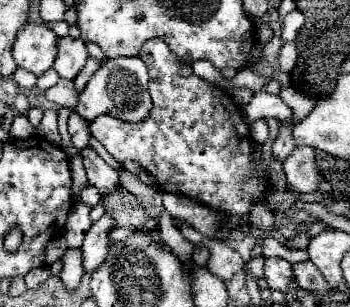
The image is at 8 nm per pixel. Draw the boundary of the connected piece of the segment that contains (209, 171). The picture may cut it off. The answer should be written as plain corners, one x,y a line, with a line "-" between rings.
163,40
145,42
139,58
149,68
149,92
153,98
151,114
139,124
121,122
113,116
99,116
89,126
91,134
107,148
107,152
119,164
127,160
143,164
147,172
155,176
161,190
199,200
207,206
217,208
219,212
247,214
251,210
253,200
265,198
269,184
251,166
253,140
249,128
241,118
239,106
231,100
231,96
225,90
219,90
213,84
195,76
191,66
183,60
177,60
177,56
173,56
173,52

